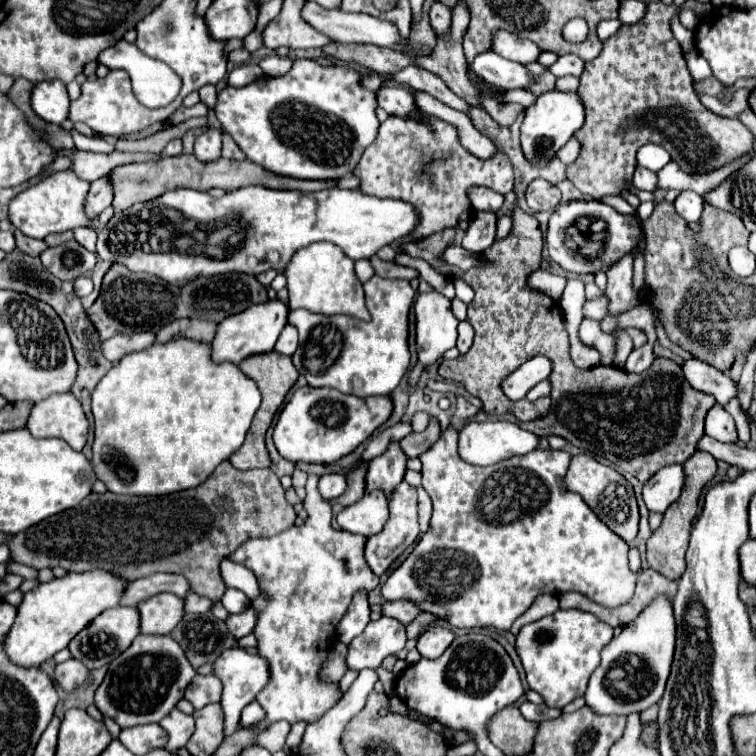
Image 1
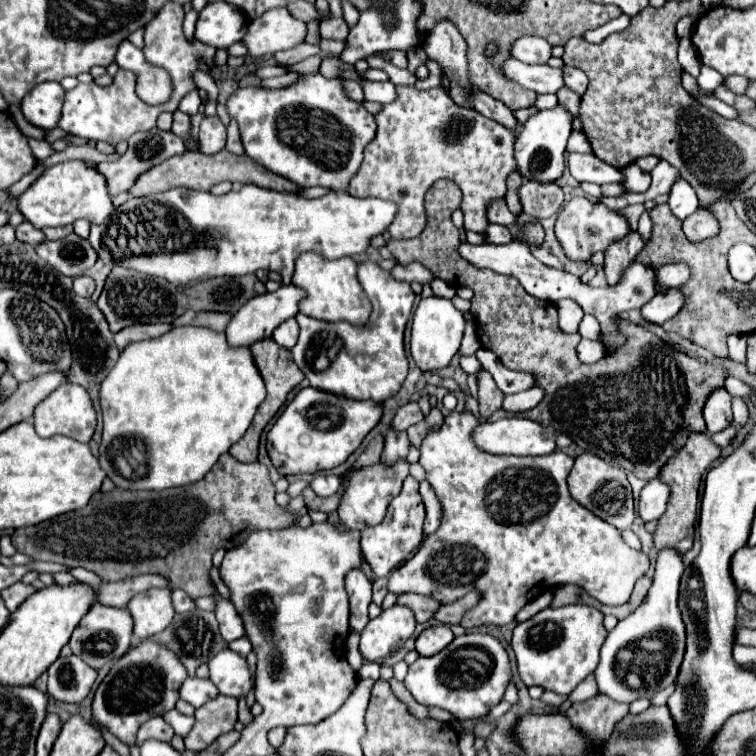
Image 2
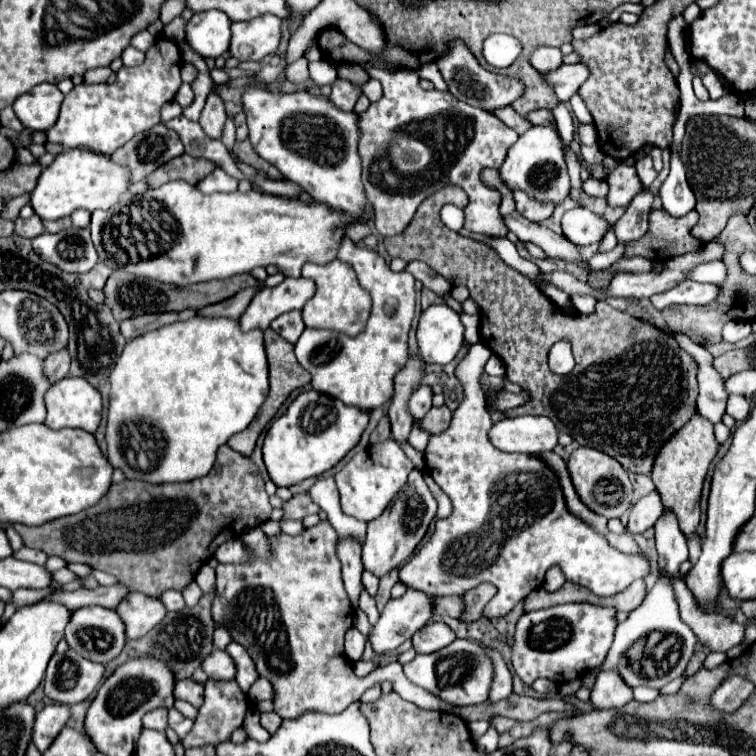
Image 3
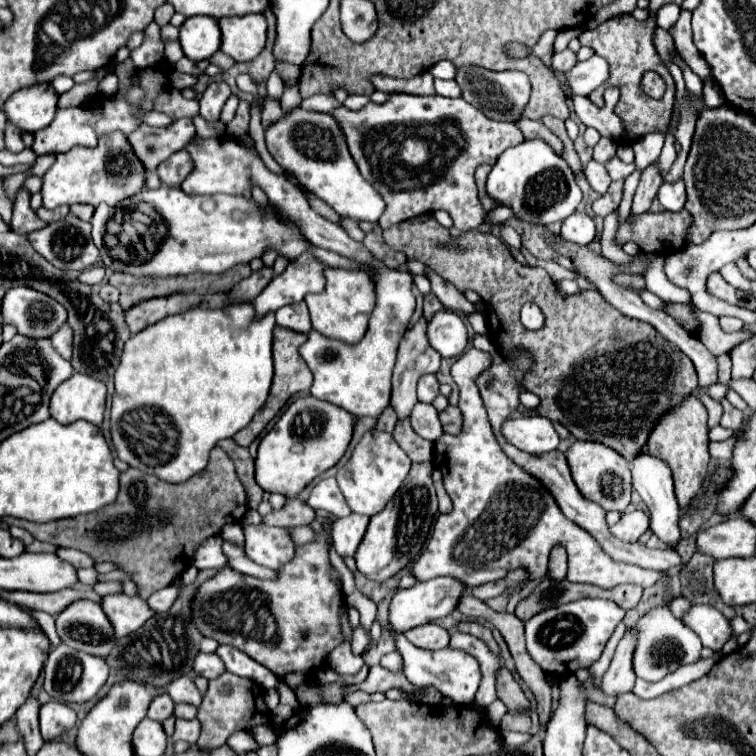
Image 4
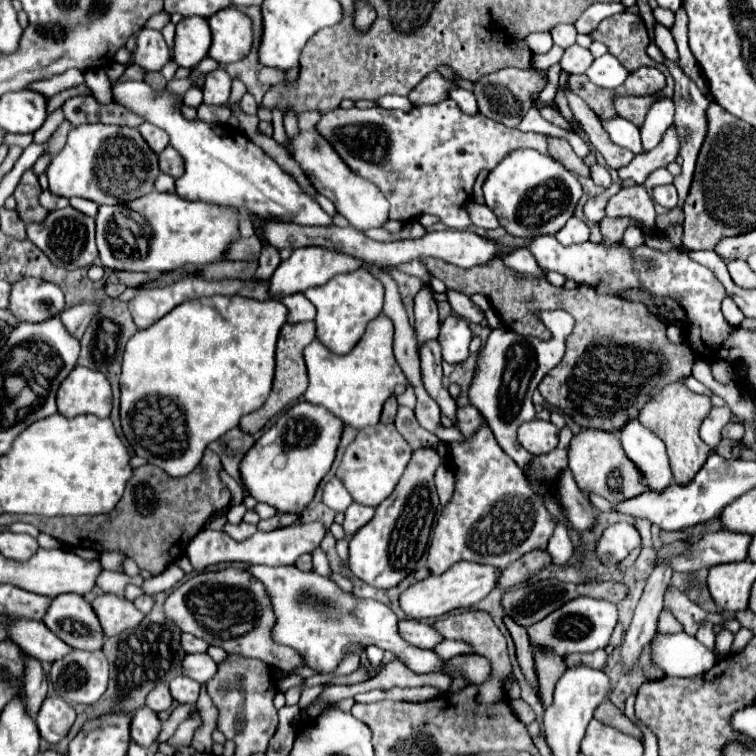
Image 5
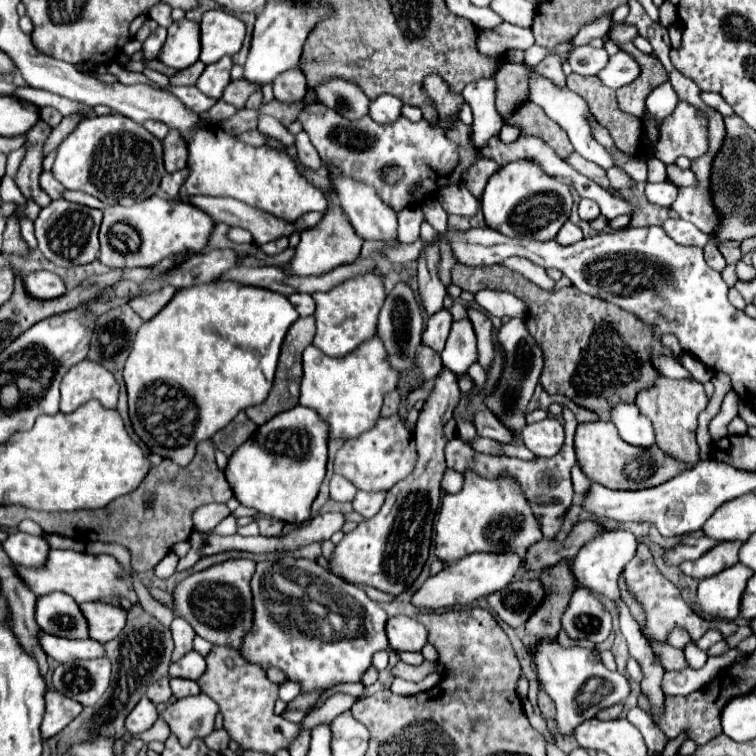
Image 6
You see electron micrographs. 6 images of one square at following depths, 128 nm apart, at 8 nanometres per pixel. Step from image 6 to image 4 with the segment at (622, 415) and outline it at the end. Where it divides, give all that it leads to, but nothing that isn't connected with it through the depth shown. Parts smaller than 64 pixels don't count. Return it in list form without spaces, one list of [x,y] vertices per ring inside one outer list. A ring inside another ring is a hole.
[[[644,448],[640,454],[636,454],[630,460],[630,470],[632,470],[632,486],[634,490],[642,496],[650,510],[650,528],[654,534],[658,534],[664,542],[668,542],[672,548],[680,540],[680,530],[678,530],[678,518],[680,518],[680,506],[676,504],[674,496],[674,482],[672,482],[672,470],[664,464],[664,460],[652,456],[648,448]]]

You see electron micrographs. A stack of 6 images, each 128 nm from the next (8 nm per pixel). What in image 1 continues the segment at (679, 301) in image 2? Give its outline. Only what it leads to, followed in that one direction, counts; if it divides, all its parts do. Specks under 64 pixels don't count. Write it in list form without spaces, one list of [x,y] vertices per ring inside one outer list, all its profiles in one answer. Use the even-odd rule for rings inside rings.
[[[640,302],[636,308],[632,308],[632,312],[624,312],[616,318],[604,318],[602,320],[602,330],[604,332],[612,332],[614,328],[640,328],[646,332],[648,340],[656,340],[656,322],[660,318],[660,312],[656,312],[656,308],[652,308],[650,302]]]

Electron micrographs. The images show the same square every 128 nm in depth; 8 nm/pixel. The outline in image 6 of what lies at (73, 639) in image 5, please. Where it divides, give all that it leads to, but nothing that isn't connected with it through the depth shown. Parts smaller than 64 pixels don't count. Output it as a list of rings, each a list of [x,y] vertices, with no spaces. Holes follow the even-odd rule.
[[[52,592],[38,598],[36,622],[42,632],[52,636],[88,638],[88,626],[78,604],[64,592]]]

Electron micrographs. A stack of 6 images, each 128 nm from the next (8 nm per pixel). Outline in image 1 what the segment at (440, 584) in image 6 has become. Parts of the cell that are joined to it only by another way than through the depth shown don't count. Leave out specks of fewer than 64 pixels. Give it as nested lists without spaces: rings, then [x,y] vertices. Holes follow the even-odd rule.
[[[390,616],[370,622],[362,636],[356,636],[348,646],[348,668],[364,670],[378,668],[386,656],[400,652],[406,644],[406,626]]]

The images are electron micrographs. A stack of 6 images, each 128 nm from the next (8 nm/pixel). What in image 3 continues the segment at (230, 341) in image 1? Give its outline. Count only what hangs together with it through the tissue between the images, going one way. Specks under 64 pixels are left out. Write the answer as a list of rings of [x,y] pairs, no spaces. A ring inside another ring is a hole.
[[[284,278],[282,284],[268,288],[264,286],[246,308],[244,316],[240,318],[242,332],[252,328],[266,330],[270,322],[290,310],[302,310],[304,304],[316,292],[316,282],[308,278]]]

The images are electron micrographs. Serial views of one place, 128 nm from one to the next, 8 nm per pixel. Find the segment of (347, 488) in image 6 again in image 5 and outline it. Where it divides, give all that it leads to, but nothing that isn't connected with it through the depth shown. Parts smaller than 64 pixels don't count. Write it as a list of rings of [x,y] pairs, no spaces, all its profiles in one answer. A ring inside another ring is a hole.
[[[332,478],[324,488],[324,504],[330,506],[336,512],[344,512],[352,504],[350,492],[344,488],[344,484],[338,478]]]

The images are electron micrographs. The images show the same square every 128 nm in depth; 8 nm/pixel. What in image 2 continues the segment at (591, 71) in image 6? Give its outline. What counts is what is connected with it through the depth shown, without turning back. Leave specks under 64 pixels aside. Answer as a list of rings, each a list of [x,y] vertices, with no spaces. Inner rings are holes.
[[[524,36],[514,42],[512,56],[524,64],[546,64],[552,58],[552,46],[544,38]]]

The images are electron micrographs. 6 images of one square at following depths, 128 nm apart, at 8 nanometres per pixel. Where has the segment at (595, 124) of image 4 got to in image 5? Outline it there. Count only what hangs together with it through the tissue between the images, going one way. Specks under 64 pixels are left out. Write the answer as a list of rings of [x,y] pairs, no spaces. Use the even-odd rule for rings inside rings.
[[[538,32],[538,34],[528,34],[524,40],[528,44],[528,38],[530,38],[530,50],[534,50],[534,54],[544,54],[552,48],[552,38],[548,32]],[[614,118],[614,120],[608,120],[608,122],[602,122],[602,126],[604,126],[604,130],[608,132],[608,136],[612,138],[614,144],[632,150],[634,154],[646,154],[646,150],[642,148],[642,142],[640,142],[638,126],[632,126],[624,118]]]

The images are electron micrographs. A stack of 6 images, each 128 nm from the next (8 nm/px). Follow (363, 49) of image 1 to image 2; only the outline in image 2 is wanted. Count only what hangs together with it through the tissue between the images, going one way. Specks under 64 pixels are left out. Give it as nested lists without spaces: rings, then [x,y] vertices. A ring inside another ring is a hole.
[[[320,40],[320,50],[322,50],[322,54],[340,56],[342,48],[344,48],[344,42],[336,42],[336,40]],[[387,50],[382,52],[382,56],[392,64],[398,64],[400,68],[406,69],[408,66],[408,59],[406,51],[402,50]]]

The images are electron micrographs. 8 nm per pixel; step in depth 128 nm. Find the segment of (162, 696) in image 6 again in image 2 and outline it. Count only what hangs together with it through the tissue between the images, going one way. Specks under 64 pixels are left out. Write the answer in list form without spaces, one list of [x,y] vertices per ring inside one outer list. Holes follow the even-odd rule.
[[[154,716],[154,718],[150,718],[148,722],[144,722],[142,728],[138,730],[138,744],[144,742],[144,740],[148,740],[148,738],[156,738],[156,740],[170,742],[172,736],[174,736],[172,726],[166,724],[162,716]]]

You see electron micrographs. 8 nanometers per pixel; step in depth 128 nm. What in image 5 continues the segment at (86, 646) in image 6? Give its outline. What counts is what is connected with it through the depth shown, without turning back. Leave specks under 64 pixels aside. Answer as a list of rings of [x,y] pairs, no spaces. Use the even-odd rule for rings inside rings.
[[[16,620],[8,628],[12,640],[22,646],[24,652],[38,658],[40,662],[56,662],[60,656],[66,656],[74,648],[68,648],[58,636],[54,636],[42,622],[34,620]]]

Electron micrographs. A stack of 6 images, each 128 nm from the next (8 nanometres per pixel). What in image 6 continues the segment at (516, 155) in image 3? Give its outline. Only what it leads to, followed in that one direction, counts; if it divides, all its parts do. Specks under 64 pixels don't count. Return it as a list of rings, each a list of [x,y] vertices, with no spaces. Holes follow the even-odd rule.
[[[512,162],[490,176],[482,194],[484,220],[490,228],[510,236],[528,236],[530,240],[552,240],[568,220],[572,208],[570,186],[544,174],[534,162]]]

